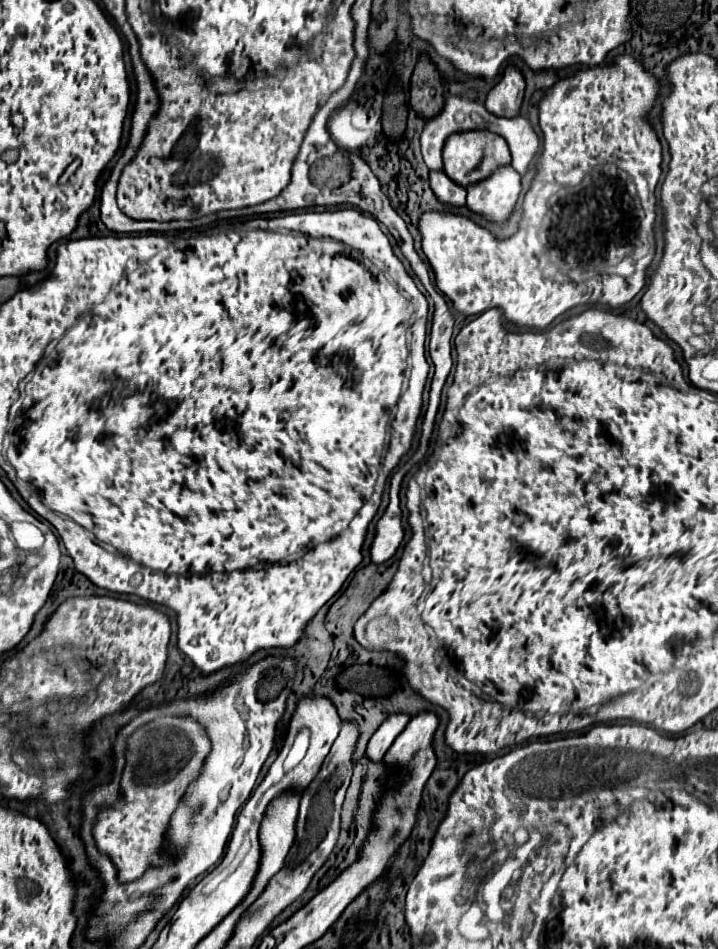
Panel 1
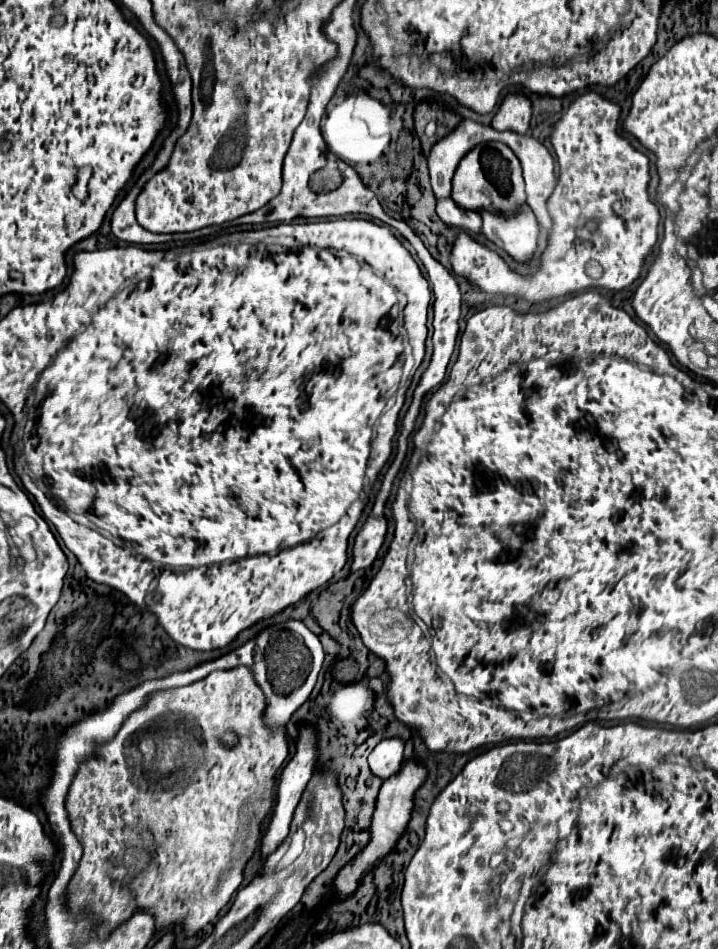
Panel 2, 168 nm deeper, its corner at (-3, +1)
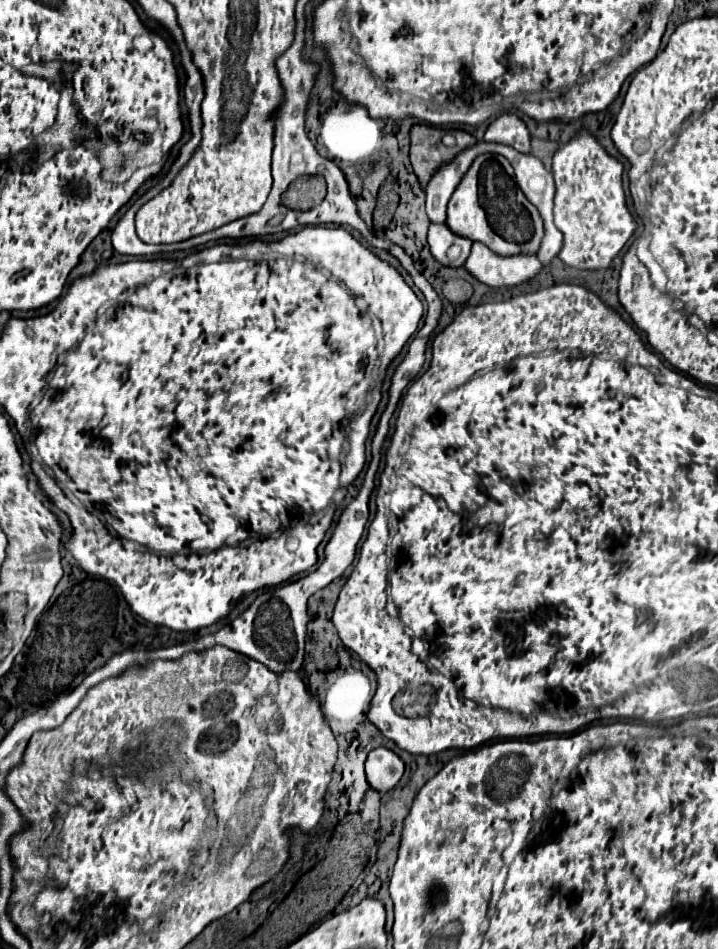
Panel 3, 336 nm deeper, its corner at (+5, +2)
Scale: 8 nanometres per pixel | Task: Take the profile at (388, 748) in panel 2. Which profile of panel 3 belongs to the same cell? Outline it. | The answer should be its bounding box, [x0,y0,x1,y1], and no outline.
[366,748,404,794]

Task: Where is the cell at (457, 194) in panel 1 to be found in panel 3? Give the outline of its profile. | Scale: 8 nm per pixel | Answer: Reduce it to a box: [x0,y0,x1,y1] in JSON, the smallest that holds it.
[428,224,472,268]

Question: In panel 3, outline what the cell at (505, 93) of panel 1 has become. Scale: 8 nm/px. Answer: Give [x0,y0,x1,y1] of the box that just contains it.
[484,114,530,152]

